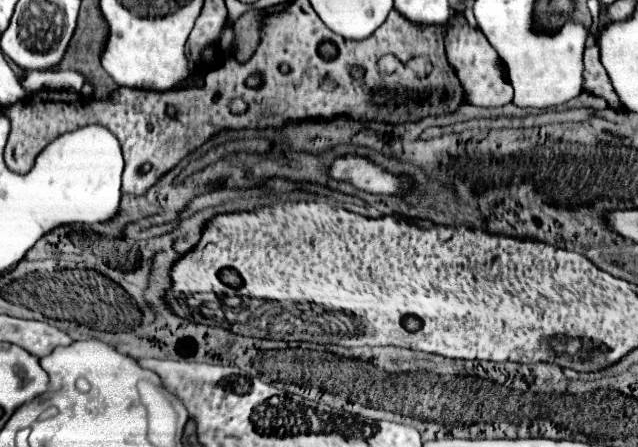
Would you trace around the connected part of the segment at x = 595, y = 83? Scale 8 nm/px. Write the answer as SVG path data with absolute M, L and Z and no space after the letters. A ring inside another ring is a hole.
M598 47L586 49L586 53L584 53L584 91L604 97L610 107L622 107L618 101L618 95L612 91L610 79L600 63Z

